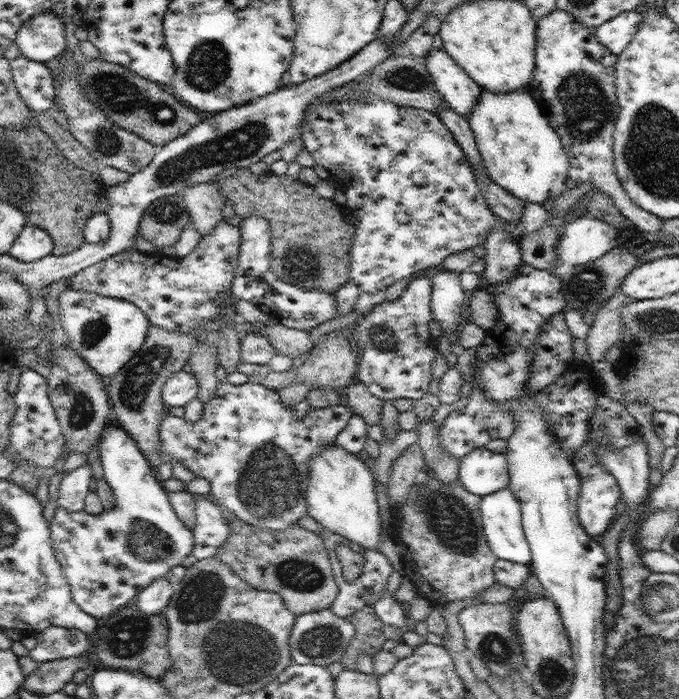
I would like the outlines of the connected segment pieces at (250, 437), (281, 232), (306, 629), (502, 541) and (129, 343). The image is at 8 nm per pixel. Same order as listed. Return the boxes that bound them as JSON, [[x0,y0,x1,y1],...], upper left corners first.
[[160,382,353,531],[217,169,355,294],[288,608,354,667],[479,487,532,564],[60,289,150,378]]

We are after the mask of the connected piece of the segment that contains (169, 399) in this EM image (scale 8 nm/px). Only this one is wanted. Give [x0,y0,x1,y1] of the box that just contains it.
[161,370,198,408]

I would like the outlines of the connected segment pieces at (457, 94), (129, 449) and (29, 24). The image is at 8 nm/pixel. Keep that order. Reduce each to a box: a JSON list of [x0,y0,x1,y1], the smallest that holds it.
[[424,48,482,117],[50,419,194,621],[16,11,66,63]]

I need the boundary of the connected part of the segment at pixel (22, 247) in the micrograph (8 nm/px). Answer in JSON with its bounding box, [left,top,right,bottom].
[9,223,53,262]

